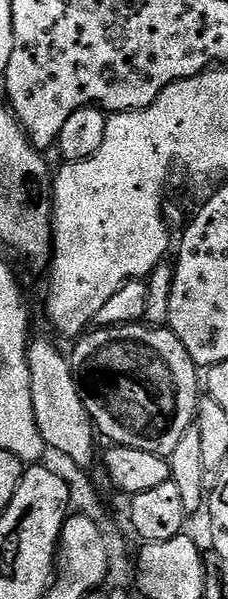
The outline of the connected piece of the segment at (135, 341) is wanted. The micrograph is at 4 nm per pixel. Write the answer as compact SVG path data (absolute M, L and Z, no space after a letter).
M140 322L117 324L113 328L96 327L76 344L79 345L75 353L70 353L69 363L75 373L75 385L81 394L81 402L91 416L98 435L108 436L112 445L121 448L136 448L170 458L185 430L194 425L195 411L201 399L200 373L181 341L166 326L150 327Z

